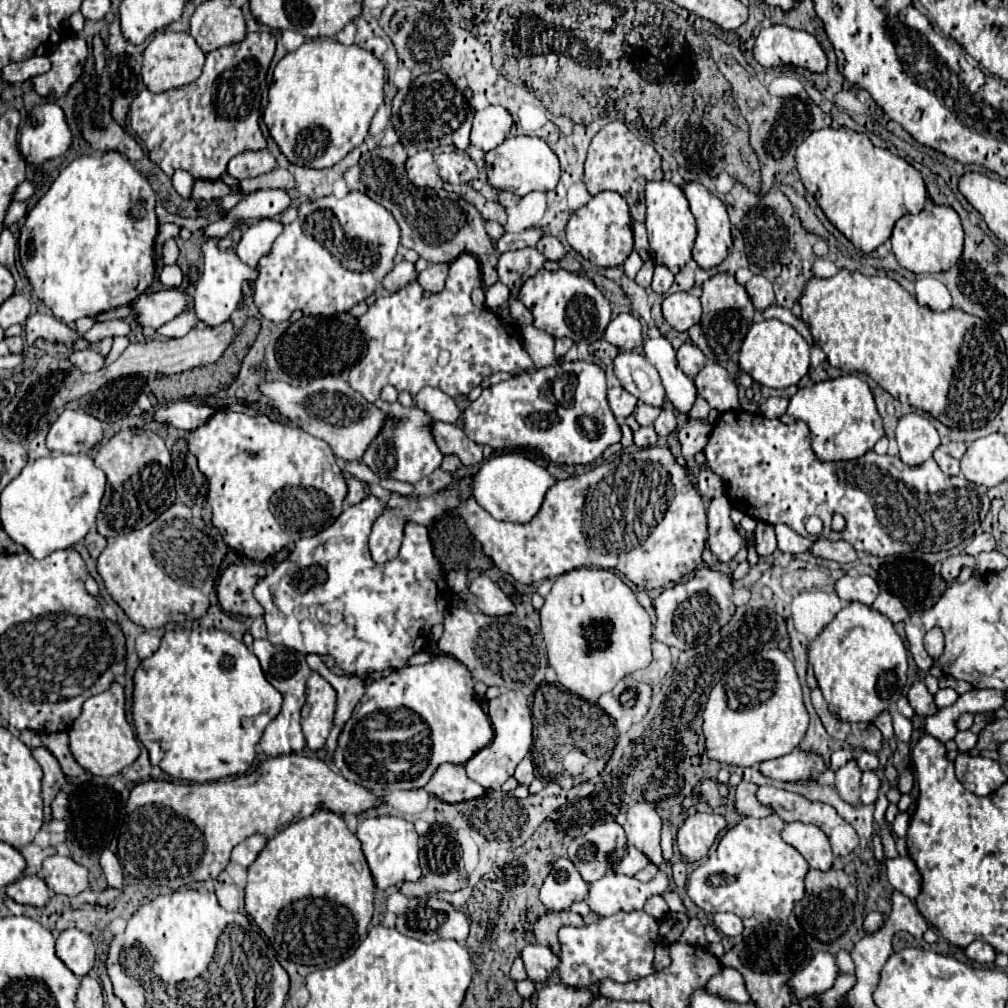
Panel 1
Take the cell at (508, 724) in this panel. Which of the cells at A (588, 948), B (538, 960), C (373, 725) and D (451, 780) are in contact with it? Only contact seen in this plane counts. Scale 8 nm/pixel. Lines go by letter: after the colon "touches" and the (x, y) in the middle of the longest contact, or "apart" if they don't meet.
A: apart
B: apart
C: touches (487, 744)
D: touches (471, 778)

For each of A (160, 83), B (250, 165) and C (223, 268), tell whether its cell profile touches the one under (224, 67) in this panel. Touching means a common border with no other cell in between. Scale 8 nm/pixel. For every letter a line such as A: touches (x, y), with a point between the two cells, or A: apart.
A: touches (179, 86)
B: touches (242, 152)
C: apart

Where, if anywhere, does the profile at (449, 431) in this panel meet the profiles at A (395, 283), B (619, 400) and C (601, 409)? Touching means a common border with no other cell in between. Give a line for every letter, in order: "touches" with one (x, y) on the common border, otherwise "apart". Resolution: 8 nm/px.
A: apart
B: apart
C: touches (468, 436)

